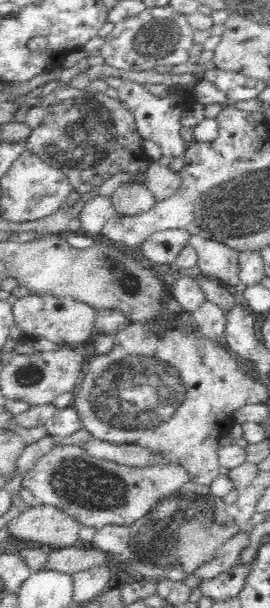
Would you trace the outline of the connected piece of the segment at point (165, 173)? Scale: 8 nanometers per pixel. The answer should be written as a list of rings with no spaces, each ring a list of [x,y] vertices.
[[[151,162],[145,172],[145,180],[142,182],[156,203],[163,202],[176,194],[180,188],[180,174],[174,172],[168,166],[161,166],[159,163]]]

